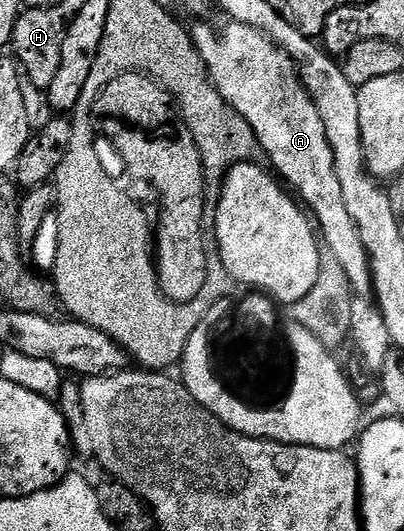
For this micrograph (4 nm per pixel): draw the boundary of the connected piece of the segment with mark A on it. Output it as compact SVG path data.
M230 20L226 24L218 33L212 33L205 25L191 33L210 81L227 104L243 119L247 119L261 144L262 154L266 158L269 156L270 163L281 172L280 180L290 190L297 189L296 196L309 204L308 212L323 243L332 250L346 272L352 292L357 295L368 294L373 288L369 255L343 203L331 144L324 134L323 120L311 95L298 81L292 59L264 33L237 21Z

